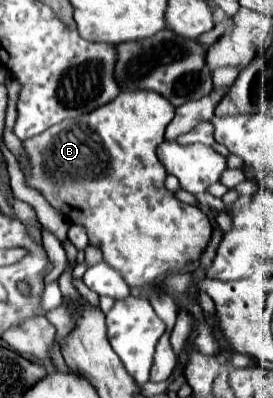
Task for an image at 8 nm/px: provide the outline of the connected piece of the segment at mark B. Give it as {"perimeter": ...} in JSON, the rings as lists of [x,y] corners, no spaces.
{"perimeter":[[[150,90],[120,92],[102,108],[50,126],[44,134],[22,142],[22,150],[28,156],[28,168],[22,168],[26,186],[38,190],[54,210],[66,216],[68,222],[84,226],[90,244],[102,250],[104,262],[120,272],[132,288],[148,286],[156,278],[170,272],[182,272],[204,252],[212,236],[208,216],[196,206],[182,204],[164,186],[166,168],[158,160],[156,148],[164,142],[164,132],[172,118],[174,106],[160,94]]]}

